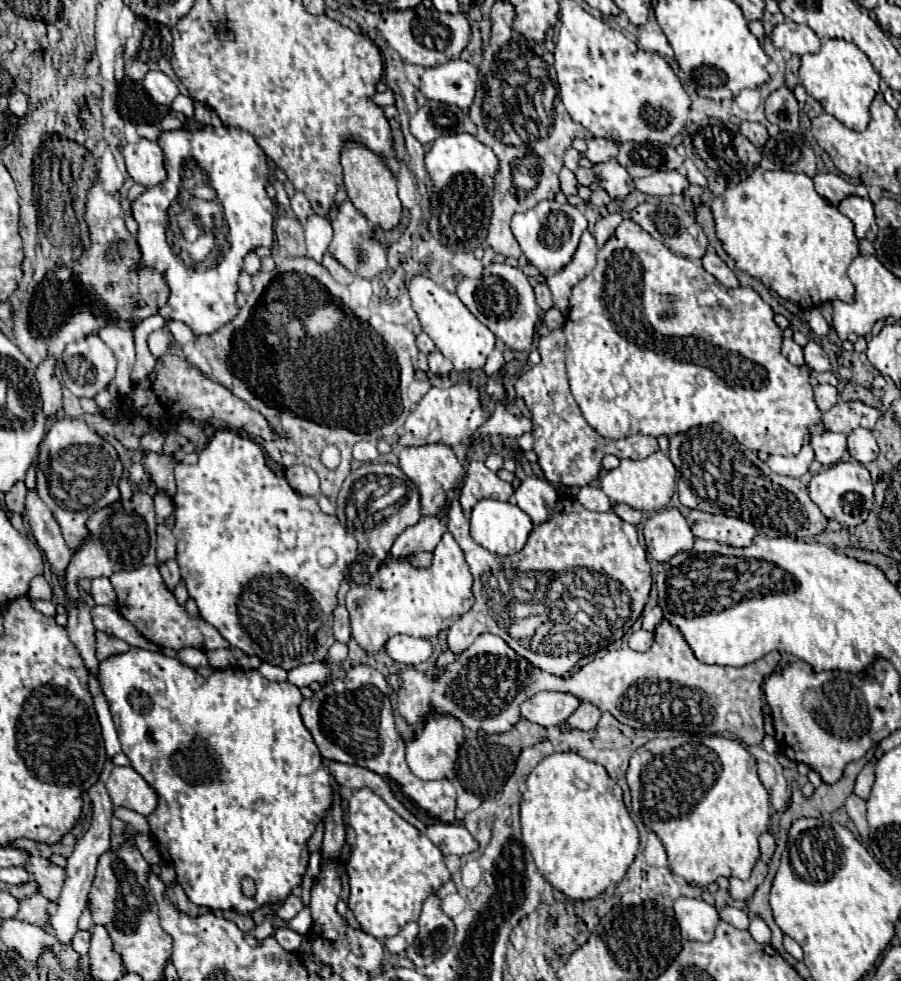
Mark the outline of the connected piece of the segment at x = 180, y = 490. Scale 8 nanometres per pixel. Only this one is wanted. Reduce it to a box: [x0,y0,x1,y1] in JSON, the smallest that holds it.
[165,429,357,669]

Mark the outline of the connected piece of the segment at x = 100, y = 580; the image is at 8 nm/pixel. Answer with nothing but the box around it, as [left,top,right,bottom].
[91,577,117,607]

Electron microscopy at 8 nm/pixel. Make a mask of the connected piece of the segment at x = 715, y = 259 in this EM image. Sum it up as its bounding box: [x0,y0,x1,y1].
[703,249,739,287]

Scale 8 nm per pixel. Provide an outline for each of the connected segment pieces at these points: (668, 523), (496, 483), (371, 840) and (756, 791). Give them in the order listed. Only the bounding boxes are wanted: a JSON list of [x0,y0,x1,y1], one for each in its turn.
[[643,509,695,563],[461,461,513,515],[347,787,451,941],[627,735,769,885]]

